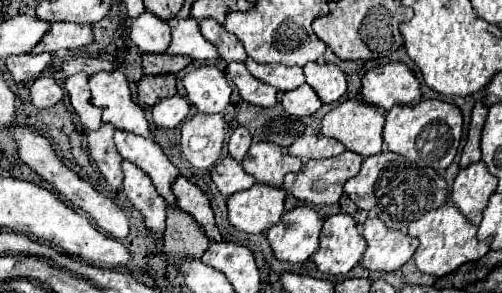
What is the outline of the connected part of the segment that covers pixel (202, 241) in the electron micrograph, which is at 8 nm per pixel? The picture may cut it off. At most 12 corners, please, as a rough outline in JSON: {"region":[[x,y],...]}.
{"region":[[168,206],[164,252],[200,258],[210,244],[180,206]]}

